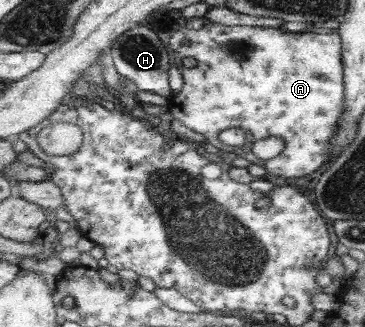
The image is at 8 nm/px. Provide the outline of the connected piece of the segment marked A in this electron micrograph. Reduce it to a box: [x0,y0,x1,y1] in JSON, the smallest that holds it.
[168,18,346,179]

